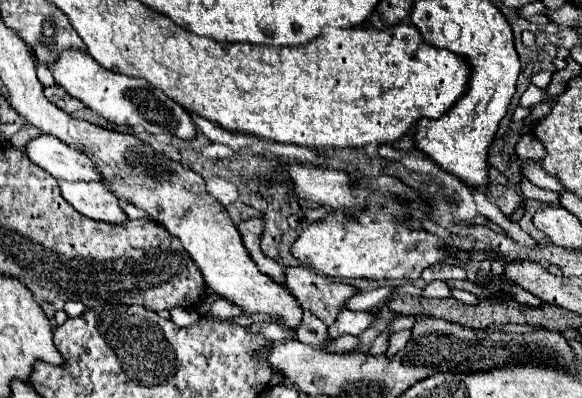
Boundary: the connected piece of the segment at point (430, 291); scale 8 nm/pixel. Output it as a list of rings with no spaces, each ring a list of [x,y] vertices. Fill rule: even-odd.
[[[433,280],[423,288],[423,294],[427,298],[447,298],[451,296],[451,286],[445,280]]]

